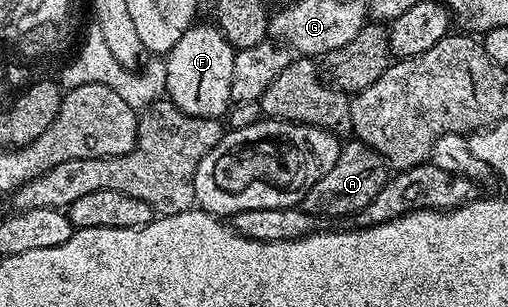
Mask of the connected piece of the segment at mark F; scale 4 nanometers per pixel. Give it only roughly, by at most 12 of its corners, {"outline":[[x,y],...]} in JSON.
{"outline":[[195,23],[165,54],[165,96],[227,116],[236,50]]}

